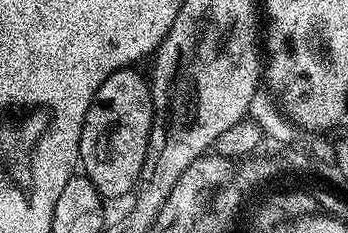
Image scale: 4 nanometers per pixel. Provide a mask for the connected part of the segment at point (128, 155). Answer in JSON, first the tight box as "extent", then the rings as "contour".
{"extent":[81,68,155,200],"contour":[[[135,68],[118,70],[105,80],[95,93],[81,128],[81,170],[104,200],[123,198],[127,193],[130,195],[143,172],[155,109],[151,103],[148,79],[144,75],[142,78],[137,71]]]}

